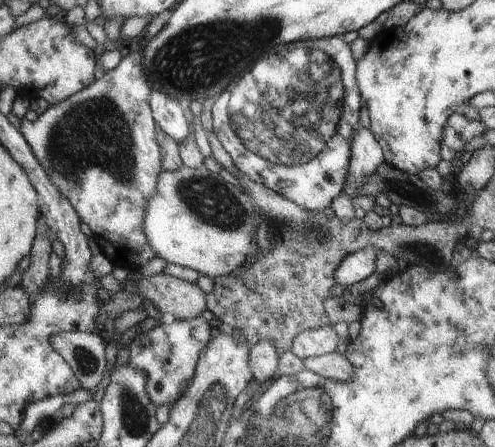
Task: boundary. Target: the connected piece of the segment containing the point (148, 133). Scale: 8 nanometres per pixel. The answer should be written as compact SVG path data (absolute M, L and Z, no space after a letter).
M136 49L124 55L116 69L106 71L106 75L88 89L48 107L36 121L26 121L26 117L20 119L20 129L32 145L36 157L48 169L52 181L74 203L80 219L92 229L96 249L104 251L116 267L130 271L138 269L138 265L144 265L152 257L158 257L144 231L146 207L156 195L158 179L164 171L162 145L158 143L158 121L154 119L154 109L150 103L152 91L154 87L144 67L144 51Z

